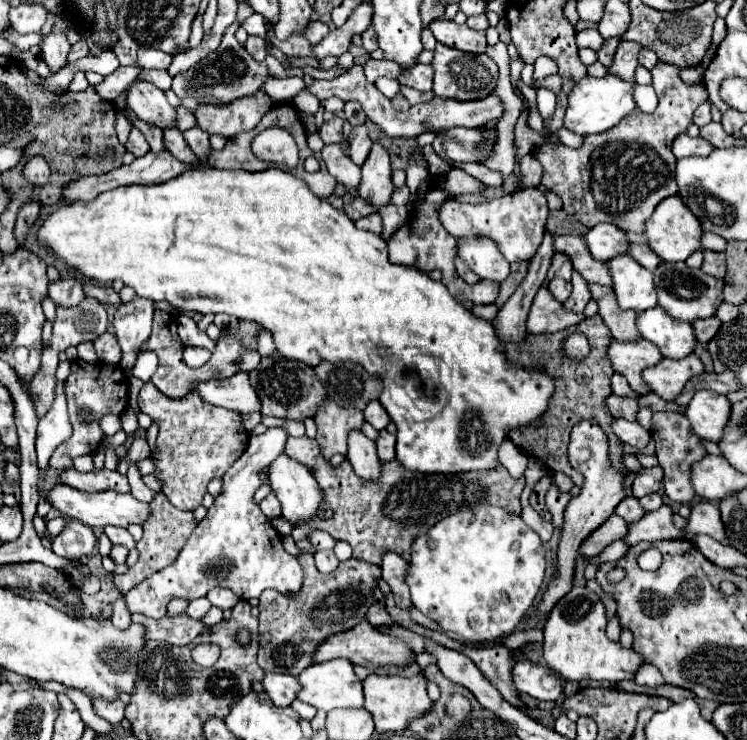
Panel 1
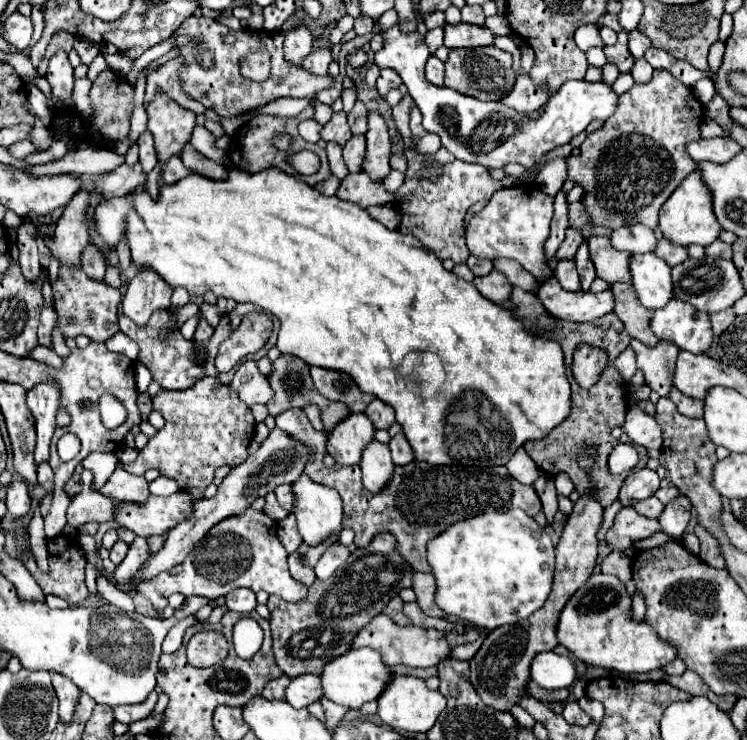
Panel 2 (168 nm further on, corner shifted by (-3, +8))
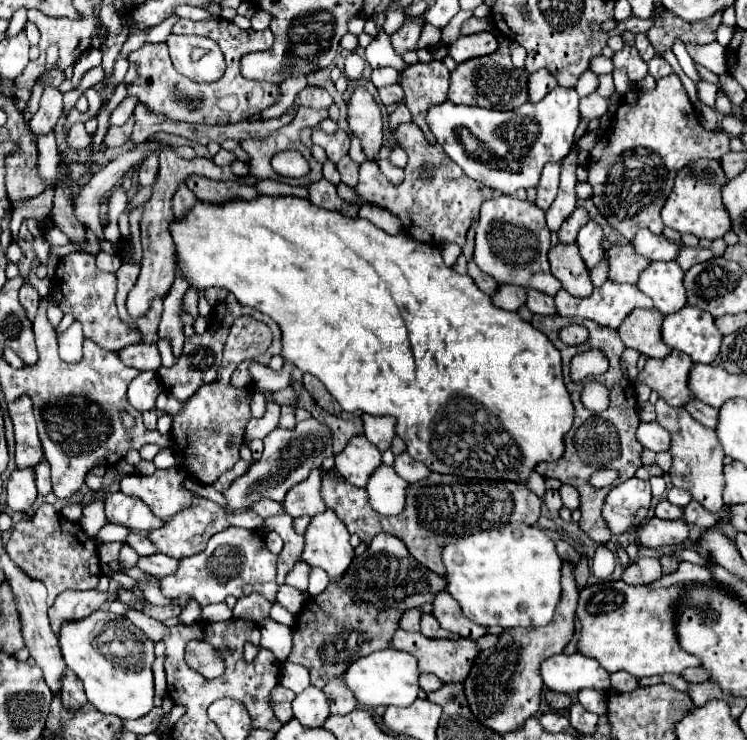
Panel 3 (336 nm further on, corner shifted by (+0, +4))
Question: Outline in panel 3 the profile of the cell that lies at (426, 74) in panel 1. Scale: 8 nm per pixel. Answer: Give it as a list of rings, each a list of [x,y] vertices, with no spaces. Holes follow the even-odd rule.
[[[441,61],[415,63],[407,67],[401,87],[405,94],[405,105],[413,115],[413,123],[421,127],[429,145],[437,143],[425,123],[425,117],[429,105],[443,103],[447,99],[449,69]]]

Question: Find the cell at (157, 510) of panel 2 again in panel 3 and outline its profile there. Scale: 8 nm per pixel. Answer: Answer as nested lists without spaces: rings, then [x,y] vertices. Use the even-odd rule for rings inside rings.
[[[193,493],[191,505],[183,507],[177,515],[169,517],[163,527],[149,531],[149,541],[157,547],[159,553],[165,553],[165,555],[175,557],[175,559],[183,559],[183,557],[201,553],[211,535],[215,535],[217,531],[223,531],[223,529],[227,529],[231,525],[245,527],[245,529],[257,529],[257,527],[263,525],[263,519],[253,509],[247,509],[245,513],[239,513],[239,515],[225,515],[217,503]]]

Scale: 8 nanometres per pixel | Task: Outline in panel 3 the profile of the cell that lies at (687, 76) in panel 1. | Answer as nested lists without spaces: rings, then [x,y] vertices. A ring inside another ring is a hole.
[[[653,57],[651,61],[647,61],[647,65],[649,65],[649,75],[653,75],[653,77],[671,73],[671,65],[663,57]]]

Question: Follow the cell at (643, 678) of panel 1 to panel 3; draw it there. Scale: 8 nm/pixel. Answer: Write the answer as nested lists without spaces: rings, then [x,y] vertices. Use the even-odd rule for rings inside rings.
[[[701,667],[685,669],[681,675],[683,675],[683,679],[687,679],[687,683],[701,683],[701,681],[709,679],[709,675],[705,673],[705,669],[701,669]]]

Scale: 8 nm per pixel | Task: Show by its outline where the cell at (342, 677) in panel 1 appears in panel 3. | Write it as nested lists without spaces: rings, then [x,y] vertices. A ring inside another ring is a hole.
[[[385,649],[385,651],[375,651],[367,657],[361,657],[349,665],[349,669],[343,673],[343,681],[349,691],[353,691],[357,705],[375,709],[379,705],[397,705],[397,707],[407,707],[417,699],[419,693],[419,683],[417,683],[419,671],[417,671],[417,661],[411,659],[409,653],[395,651],[395,649]]]

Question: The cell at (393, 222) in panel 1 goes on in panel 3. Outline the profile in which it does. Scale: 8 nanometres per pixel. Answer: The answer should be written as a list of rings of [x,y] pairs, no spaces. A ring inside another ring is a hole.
[[[379,161],[377,163],[379,165],[379,169],[381,169],[381,173],[391,181],[391,183],[401,183],[403,181],[403,169],[399,169],[399,167],[395,167],[395,165],[391,165],[389,161]]]

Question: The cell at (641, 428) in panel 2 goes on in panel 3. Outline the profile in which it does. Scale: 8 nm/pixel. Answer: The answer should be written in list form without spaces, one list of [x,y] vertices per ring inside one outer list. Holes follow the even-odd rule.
[[[639,423],[637,441],[651,451],[667,451],[669,449],[669,433],[659,423]]]

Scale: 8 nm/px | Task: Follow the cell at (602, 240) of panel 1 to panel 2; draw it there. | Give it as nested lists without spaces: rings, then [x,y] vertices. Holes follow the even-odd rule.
[[[630,225],[630,227],[614,229],[610,241],[618,251],[628,251],[632,255],[652,253],[656,249],[656,243],[658,243],[654,231],[650,227],[644,227],[644,225]]]

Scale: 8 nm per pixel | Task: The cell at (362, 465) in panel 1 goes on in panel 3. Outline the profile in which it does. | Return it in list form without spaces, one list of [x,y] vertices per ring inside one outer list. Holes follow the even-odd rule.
[[[381,463],[367,481],[367,493],[371,507],[381,515],[397,515],[405,505],[405,487],[407,481],[401,479],[393,467]]]

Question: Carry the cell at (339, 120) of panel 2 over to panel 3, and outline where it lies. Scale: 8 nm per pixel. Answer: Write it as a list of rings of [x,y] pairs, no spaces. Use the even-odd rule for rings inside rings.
[[[321,129],[313,131],[313,143],[323,147],[327,151],[327,157],[331,161],[339,161],[349,151],[349,135],[343,129],[337,129],[335,133],[323,133]]]

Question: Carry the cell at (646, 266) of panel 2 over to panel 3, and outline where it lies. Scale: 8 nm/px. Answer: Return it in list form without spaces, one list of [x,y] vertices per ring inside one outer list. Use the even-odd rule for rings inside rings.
[[[651,261],[641,271],[637,287],[653,299],[653,307],[663,315],[685,307],[683,269],[675,261]]]

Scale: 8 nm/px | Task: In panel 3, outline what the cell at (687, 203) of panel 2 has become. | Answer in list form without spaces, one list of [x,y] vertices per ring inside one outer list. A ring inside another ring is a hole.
[[[697,159],[683,167],[675,177],[675,187],[661,211],[661,219],[665,227],[671,227],[675,231],[693,233],[699,239],[721,239],[731,227],[729,227],[729,215],[721,203],[721,187],[727,181],[725,173],[721,171],[719,159]]]

